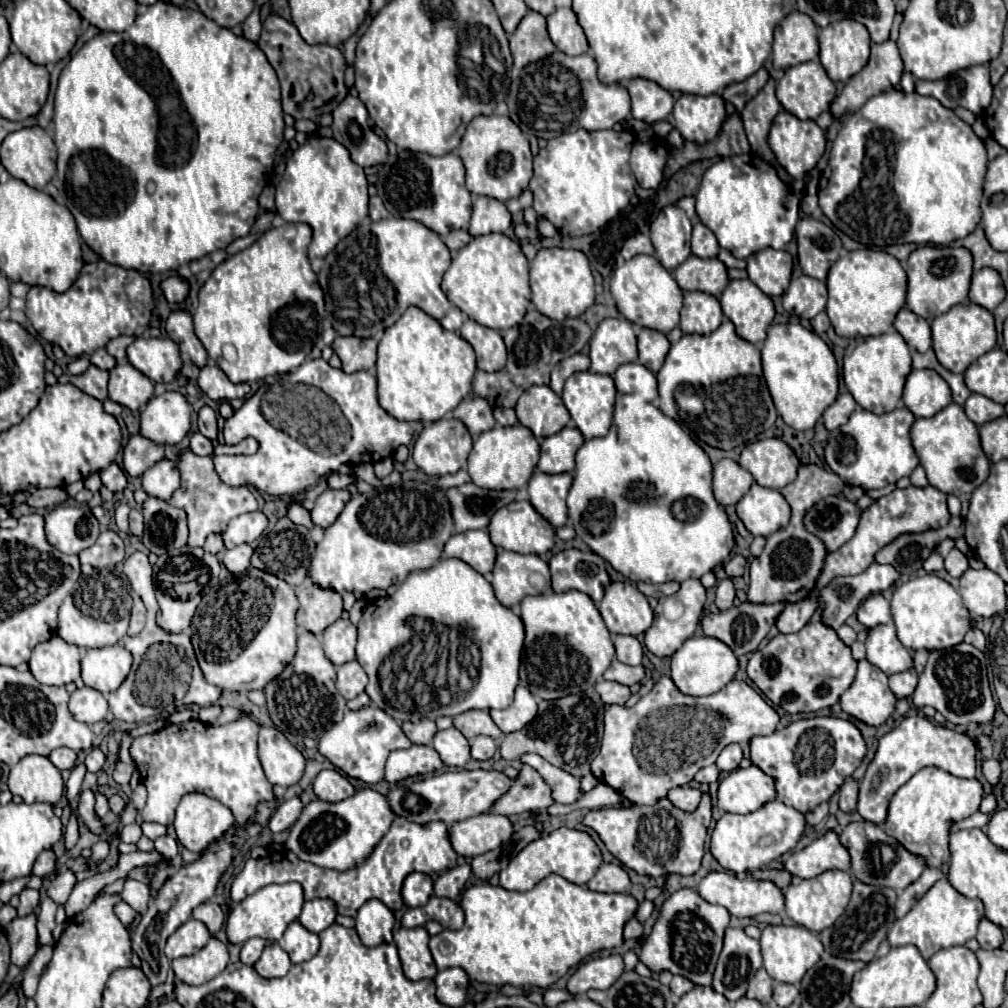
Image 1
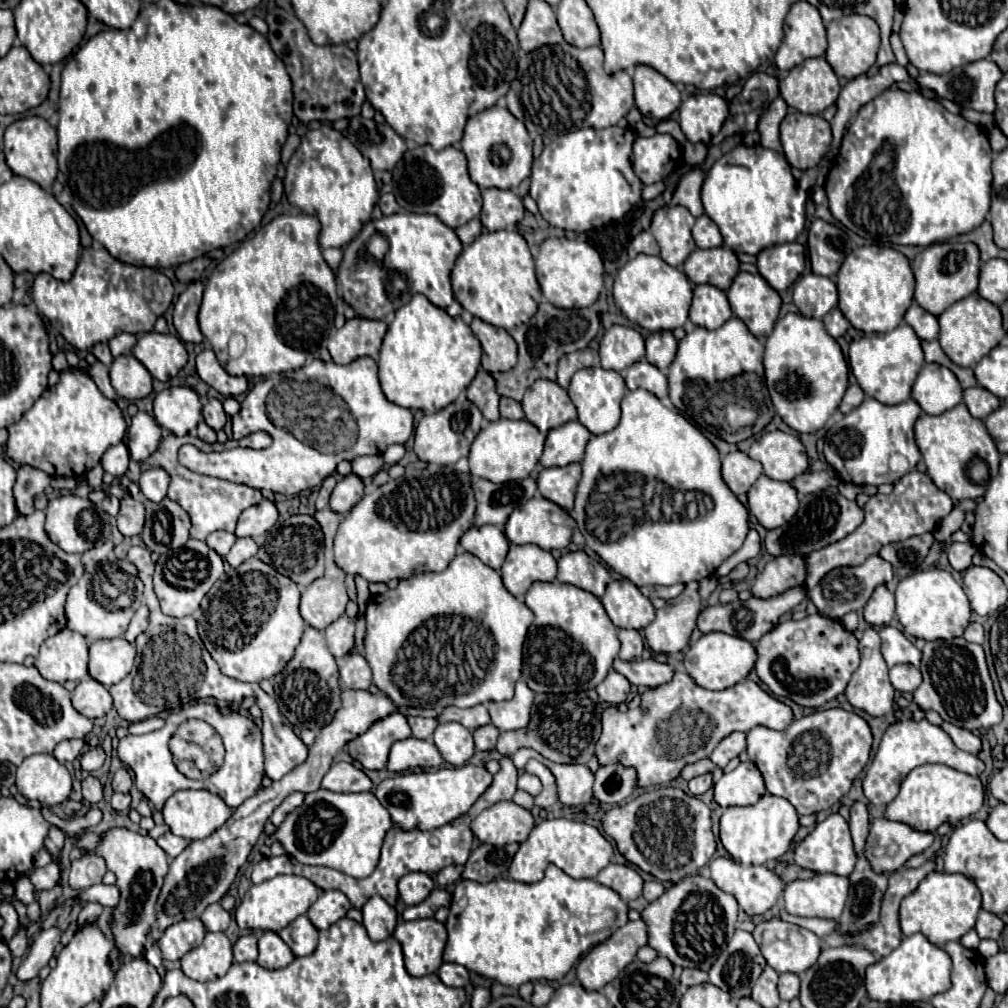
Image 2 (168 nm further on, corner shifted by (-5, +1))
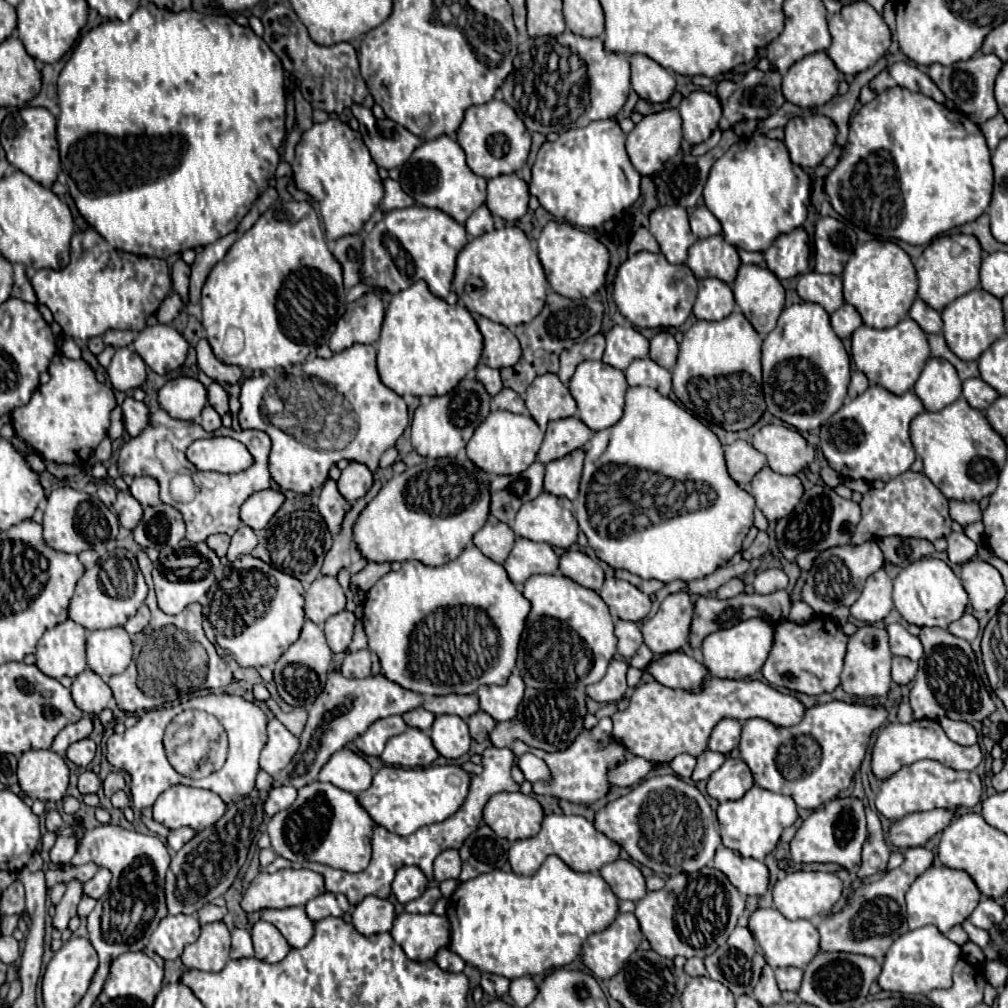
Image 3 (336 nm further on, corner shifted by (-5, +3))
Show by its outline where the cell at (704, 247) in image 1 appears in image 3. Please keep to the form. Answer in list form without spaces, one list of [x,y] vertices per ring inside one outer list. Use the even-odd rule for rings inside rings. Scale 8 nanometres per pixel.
[[[699,205],[699,207],[689,215],[689,221],[691,221],[691,231],[693,231],[699,239],[707,239],[707,237],[713,237],[713,235],[719,235],[719,233],[721,233],[719,221],[715,219],[715,215],[711,215],[711,211],[707,211],[705,205]]]

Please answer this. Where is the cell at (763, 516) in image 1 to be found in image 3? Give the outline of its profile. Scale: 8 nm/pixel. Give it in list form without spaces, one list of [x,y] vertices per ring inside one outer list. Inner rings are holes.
[[[765,465],[751,481],[751,495],[767,521],[773,523],[795,509],[803,495],[803,485],[799,477],[779,475]]]

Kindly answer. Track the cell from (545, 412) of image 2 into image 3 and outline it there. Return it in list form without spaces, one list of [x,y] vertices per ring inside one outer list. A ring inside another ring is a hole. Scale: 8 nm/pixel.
[[[553,373],[539,375],[527,387],[525,405],[531,413],[531,417],[541,427],[541,431],[545,431],[549,421],[571,417],[577,411],[575,399],[571,397],[569,389]]]

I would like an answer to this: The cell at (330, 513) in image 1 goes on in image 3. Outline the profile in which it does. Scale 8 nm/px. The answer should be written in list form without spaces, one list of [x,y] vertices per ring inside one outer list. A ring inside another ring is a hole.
[[[349,463],[347,469],[343,469],[339,481],[337,481],[337,487],[339,487],[339,493],[351,503],[359,497],[363,497],[369,487],[373,485],[373,475],[367,467],[363,467],[361,463]]]

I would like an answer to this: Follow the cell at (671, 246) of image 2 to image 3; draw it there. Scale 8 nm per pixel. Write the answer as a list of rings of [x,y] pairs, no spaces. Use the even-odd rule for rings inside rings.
[[[679,205],[657,207],[651,213],[649,231],[657,239],[661,253],[669,263],[685,263],[687,249],[697,241],[689,229],[687,211]]]

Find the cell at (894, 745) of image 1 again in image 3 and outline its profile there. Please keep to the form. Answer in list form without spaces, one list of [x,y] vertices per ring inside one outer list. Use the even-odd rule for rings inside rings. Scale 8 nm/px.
[[[919,719],[919,721],[911,721],[911,723],[889,723],[887,727],[883,727],[879,731],[871,755],[873,755],[871,769],[879,781],[889,779],[901,767],[911,765],[919,759],[933,759],[933,761],[939,761],[957,771],[975,771],[979,767],[979,763],[983,761],[983,753],[981,753],[979,745],[963,747],[963,745],[953,743],[945,735],[943,727],[933,719]]]

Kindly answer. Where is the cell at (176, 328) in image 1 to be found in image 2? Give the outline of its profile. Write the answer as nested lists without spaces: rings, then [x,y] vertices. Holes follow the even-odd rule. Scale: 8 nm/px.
[[[191,281],[175,303],[173,323],[175,323],[177,333],[183,337],[183,341],[191,341],[191,343],[203,341],[203,335],[199,331],[199,323],[197,323],[201,295],[203,295],[203,283]]]

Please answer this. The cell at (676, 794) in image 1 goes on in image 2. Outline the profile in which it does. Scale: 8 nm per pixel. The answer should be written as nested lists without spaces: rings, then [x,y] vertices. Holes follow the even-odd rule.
[[[705,773],[705,775],[699,775],[699,777],[693,777],[693,779],[689,781],[689,791],[691,791],[693,795],[703,795],[703,793],[713,785],[711,779],[713,779],[711,773]]]

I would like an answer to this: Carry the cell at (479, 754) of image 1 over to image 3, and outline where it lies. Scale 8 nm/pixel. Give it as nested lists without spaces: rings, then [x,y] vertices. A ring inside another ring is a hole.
[[[477,711],[475,715],[471,715],[471,719],[467,721],[467,725],[469,725],[471,737],[473,737],[477,743],[483,743],[483,741],[489,737],[489,733],[495,729],[497,721],[491,719],[485,711]]]

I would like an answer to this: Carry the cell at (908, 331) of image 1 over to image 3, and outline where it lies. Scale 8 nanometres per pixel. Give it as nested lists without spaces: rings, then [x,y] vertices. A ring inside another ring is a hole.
[[[915,299],[915,303],[911,305],[909,309],[909,317],[925,331],[925,333],[939,333],[941,327],[943,327],[943,321],[941,321],[941,315],[927,307],[927,303],[923,303],[921,299]]]

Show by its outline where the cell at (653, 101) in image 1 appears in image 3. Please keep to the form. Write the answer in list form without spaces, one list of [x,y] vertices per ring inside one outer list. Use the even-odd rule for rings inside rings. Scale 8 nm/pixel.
[[[631,55],[631,85],[633,91],[649,103],[667,103],[675,93],[675,77],[659,63],[645,55]]]

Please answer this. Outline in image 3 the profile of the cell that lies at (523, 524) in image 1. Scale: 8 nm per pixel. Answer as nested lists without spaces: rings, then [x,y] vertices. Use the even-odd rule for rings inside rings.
[[[545,491],[517,511],[513,533],[517,537],[567,549],[577,541],[579,525],[575,517],[571,517],[571,503]]]

